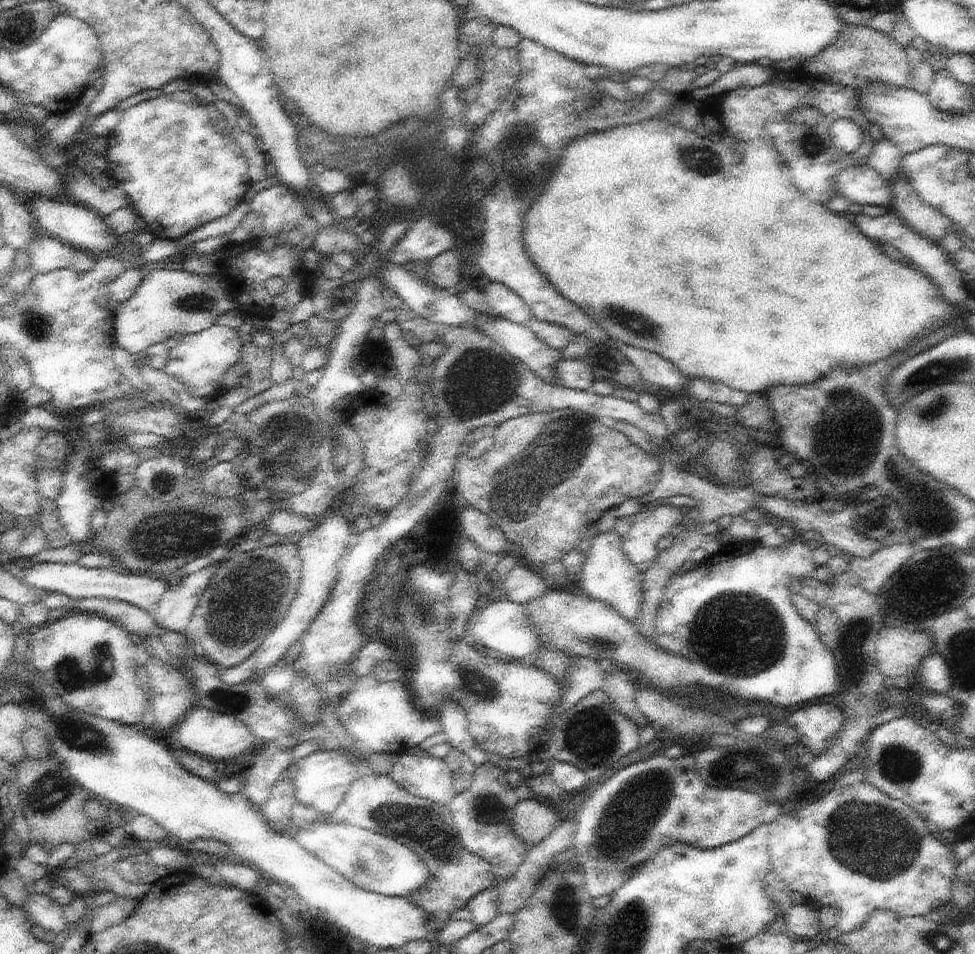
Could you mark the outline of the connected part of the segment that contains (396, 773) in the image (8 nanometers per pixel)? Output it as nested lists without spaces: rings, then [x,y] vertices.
[[[420,745],[402,752],[390,778],[406,793],[423,797],[442,807],[448,807],[457,796],[452,772],[446,762],[430,757]]]

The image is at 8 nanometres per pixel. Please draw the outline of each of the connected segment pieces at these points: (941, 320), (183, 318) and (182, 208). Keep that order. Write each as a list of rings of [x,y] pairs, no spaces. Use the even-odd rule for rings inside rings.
[[[661,117],[648,118],[638,123],[630,124],[628,126],[616,126],[610,128],[606,132],[592,132],[590,136],[584,136],[580,140],[574,140],[568,144],[568,148],[564,148],[564,156],[560,158],[560,164],[550,180],[548,186],[544,186],[544,192],[540,192],[540,196],[536,198],[536,202],[530,206],[526,216],[524,216],[524,244],[526,244],[526,252],[530,256],[530,260],[536,264],[536,268],[550,281],[550,284],[557,288],[564,298],[577,304],[588,316],[592,317],[611,338],[622,340],[628,345],[636,346],[650,352],[654,352],[676,364],[680,368],[680,372],[684,374],[687,379],[694,378],[708,378],[714,382],[721,382],[736,390],[747,392],[750,394],[765,393],[770,390],[772,386],[782,384],[784,386],[800,386],[800,384],[812,384],[816,380],[822,380],[828,372],[832,372],[836,366],[842,368],[862,368],[866,364],[874,364],[878,360],[886,360],[900,350],[906,350],[910,346],[914,346],[918,340],[922,340],[926,334],[936,332],[938,328],[942,328],[944,324],[948,324],[956,314],[954,314],[955,305],[950,304],[942,293],[940,288],[934,284],[934,280],[930,280],[919,268],[911,268],[908,264],[901,263],[897,259],[891,259],[879,244],[872,242],[855,223],[846,216],[840,216],[841,213],[834,214],[828,206],[822,206],[818,202],[808,200],[808,196],[804,196],[798,187],[794,184],[790,170],[780,155],[774,148],[764,148],[758,152],[758,162],[756,156],[752,154],[742,154],[742,162],[740,161],[740,154],[736,150],[728,150],[732,148],[728,145],[722,144],[720,141],[713,142],[710,138],[700,137],[694,131],[684,128],[680,122],[678,124],[670,124],[668,120]]]
[[[150,270],[134,295],[114,310],[114,339],[136,359],[158,343],[212,328],[218,316],[238,311],[237,301],[218,274],[202,275],[176,270]]]
[[[180,91],[142,101],[122,113],[123,115],[120,117],[116,127],[106,136],[106,142],[108,144],[108,154],[106,156],[107,174],[110,176],[113,184],[117,184],[126,192],[130,200],[130,205],[141,217],[141,220],[145,222],[145,228],[156,237],[172,241],[182,238],[188,233],[194,232],[196,228],[202,228],[202,226],[208,224],[208,222],[212,222],[212,220],[224,218],[224,216],[230,214],[251,193],[253,181],[249,175],[248,160],[244,155],[244,151],[238,146],[238,142],[232,136],[232,128],[230,128],[224,112],[218,110],[215,103],[201,103],[191,91]]]

